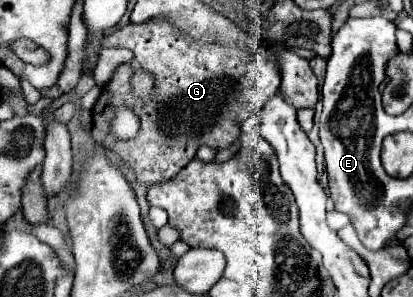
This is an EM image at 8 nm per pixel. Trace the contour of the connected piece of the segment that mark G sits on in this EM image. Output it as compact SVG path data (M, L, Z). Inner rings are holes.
M149 20L147 24L127 24L121 30L103 38L105 46L111 48L129 48L135 52L135 58L127 64L115 68L111 80L103 86L101 96L93 106L92 138L105 148L113 150L125 164L129 164L137 176L139 184L153 186L171 180L181 168L185 168L197 154L199 146L209 146L213 150L223 150L231 146L239 138L241 124L249 118L249 114L259 112L263 104L279 92L279 68L275 68L275 60L267 64L267 60L255 60L255 56L247 56L247 52L237 52L237 48L215 48L215 44L195 44L195 40L187 40L187 36L179 36L167 20ZM133 72L147 72L155 80L153 96L149 100L139 100L131 88ZM117 104L127 104L141 118L141 130L135 140L117 142L109 134L109 126Z

